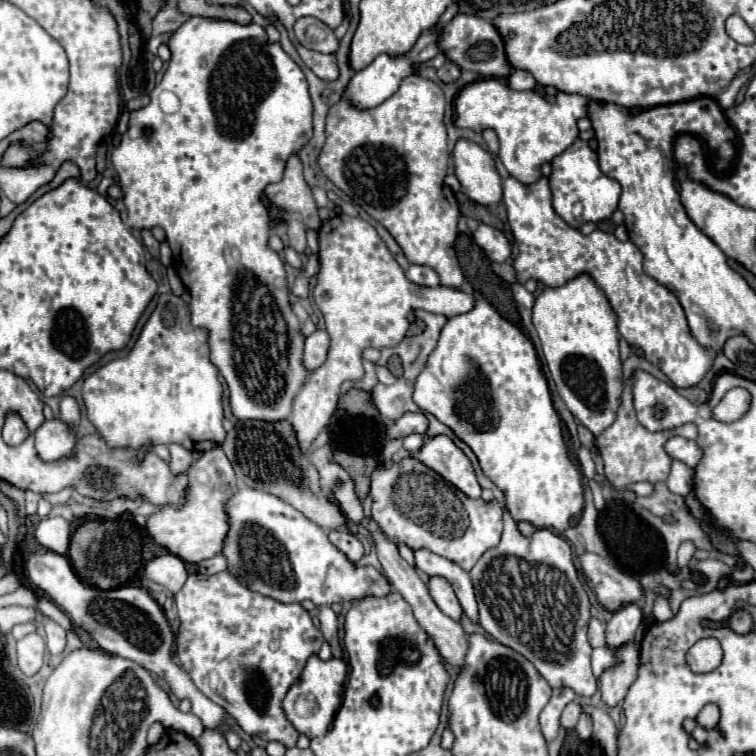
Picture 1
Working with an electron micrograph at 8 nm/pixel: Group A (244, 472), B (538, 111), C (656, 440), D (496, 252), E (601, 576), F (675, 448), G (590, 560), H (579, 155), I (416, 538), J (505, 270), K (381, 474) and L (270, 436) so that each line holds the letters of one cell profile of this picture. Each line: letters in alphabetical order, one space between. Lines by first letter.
A L
B
C
D
E G
F
H
I K
J

